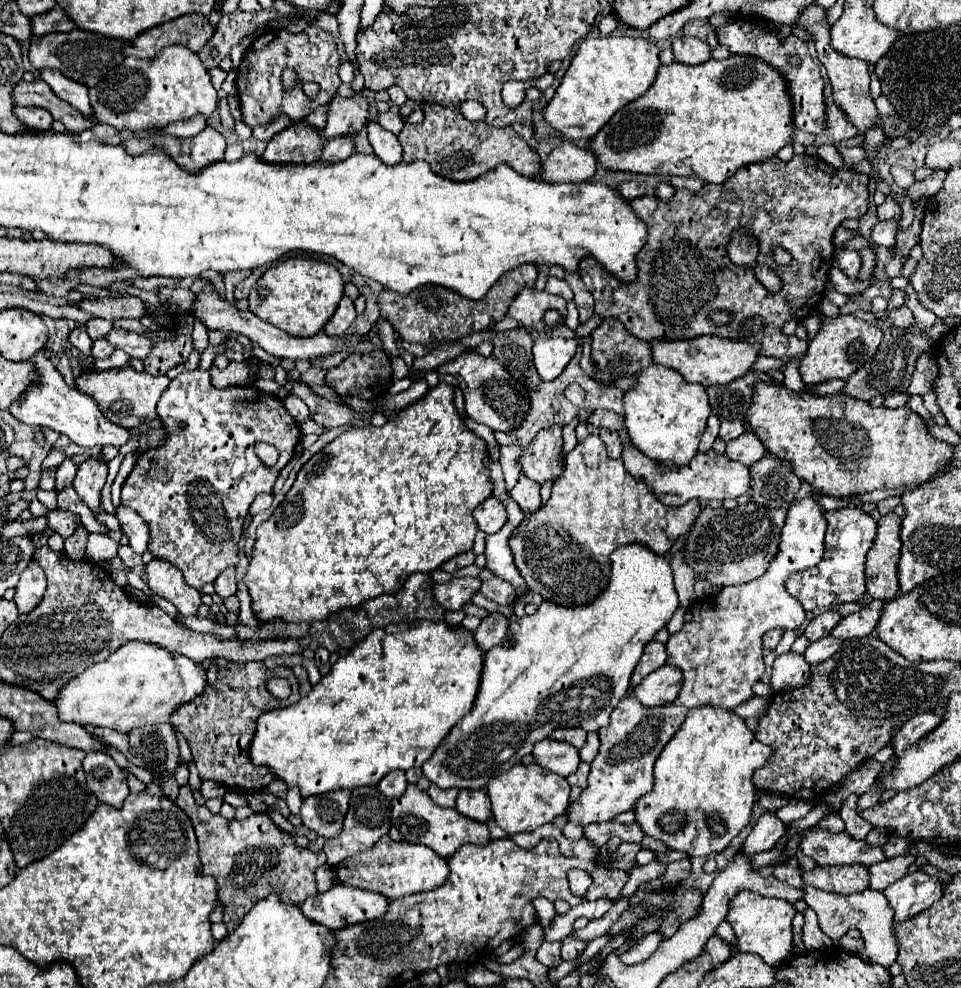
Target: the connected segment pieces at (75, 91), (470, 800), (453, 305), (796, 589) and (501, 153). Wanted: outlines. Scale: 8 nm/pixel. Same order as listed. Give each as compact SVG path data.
M41 70L39 72L41 80L45 80L51 90L65 102L69 102L75 110L79 110L83 116L91 116L91 104L89 104L89 96L87 96L87 88L83 84L77 84L69 78L65 78L61 72L55 70Z
M461 790L457 798L457 810L477 822L487 822L491 818L491 802L485 790Z
M523 264L511 272L507 272L485 298L481 300L467 300L461 298L457 292L447 290L443 286L427 284L423 288L413 290L409 296L401 296L393 290L383 290L379 294L379 310L381 318L389 320L393 330L401 336L405 342L417 342L417 344L431 344L431 342L455 342L459 338L465 338L471 332L487 330L489 326L503 320L507 314L507 308L511 300L523 290L531 288L537 280L537 268L533 264Z
M853 506L827 512L825 518L829 522L829 528L825 536L823 560L811 570L791 574L785 584L785 590L801 602L805 612L811 612L813 608L857 602L865 594L865 556L877 536L877 522L871 518L871 514Z
M423 104L425 120L421 124L405 124L399 138L399 144L403 146L403 160L405 162L417 162L425 160L429 162L431 170L443 178L465 182L473 180L489 170L493 170L497 164L507 164L515 172L537 178L541 160L535 150L529 148L529 144L511 128L493 128L487 122L471 122L461 114L455 106L443 106L443 104Z

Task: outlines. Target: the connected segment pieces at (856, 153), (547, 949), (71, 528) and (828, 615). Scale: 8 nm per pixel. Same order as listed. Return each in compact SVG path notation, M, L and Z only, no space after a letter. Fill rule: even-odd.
M839 146L839 154L841 154L841 156L843 156L843 160L845 160L845 162L849 162L849 164L855 164L855 162L859 162L859 160L863 160L863 158L865 158L865 152L863 152L859 146L855 146L855 148Z
M543 942L537 950L537 960L547 968L555 968L562 962L561 942Z
M51 510L47 514L47 522L63 538L73 536L75 534L75 528L79 528L79 524L81 524L79 516L75 516L73 512L65 512L65 510Z
M837 610L821 612L819 616L815 616L815 618L809 622L809 626L805 628L805 636L807 636L811 642L815 642L815 640L819 640L819 638L823 638L823 636L829 636L831 630L833 630L833 626L835 626L841 618L843 618L843 616L841 616Z

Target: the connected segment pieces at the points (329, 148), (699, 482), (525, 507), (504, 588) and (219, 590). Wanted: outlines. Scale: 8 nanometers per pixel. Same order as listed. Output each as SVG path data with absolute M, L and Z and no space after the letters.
M339 136L339 138L333 138L333 140L325 140L323 152L321 152L321 162L335 164L335 162L347 160L355 152L353 138L355 136Z
M633 444L623 446L623 462L625 468L633 476L643 476L647 484L653 488L653 492L659 496L659 500L667 506L683 506L689 500L727 500L737 498L749 490L749 468L745 468L739 462L729 460L725 454L719 456L715 450L709 452L697 452L693 460L683 468L661 468L657 462L643 456Z
M525 476L519 478L515 488L509 492L511 498L519 504L523 512L535 512L541 508L541 494L539 494L539 484L533 484Z
M499 576L485 580L483 586L481 586L481 594L485 594L489 600L503 604L503 606L511 606L515 602L515 590L511 588L511 584L507 584Z
M231 566L231 568L227 568L225 572L219 574L219 580L215 580L215 594L225 600L225 598L235 594L235 588L237 588L237 584L235 584L235 568Z

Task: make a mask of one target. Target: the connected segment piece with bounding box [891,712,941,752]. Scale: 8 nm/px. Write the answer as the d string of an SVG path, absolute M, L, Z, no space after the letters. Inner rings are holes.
M935 712L917 714L917 716L913 716L911 720L907 720L903 724L903 728L891 740L891 746L895 748L895 752L903 752L905 748L909 748L915 742L919 742L923 736L933 732L939 724L941 724L941 718Z

